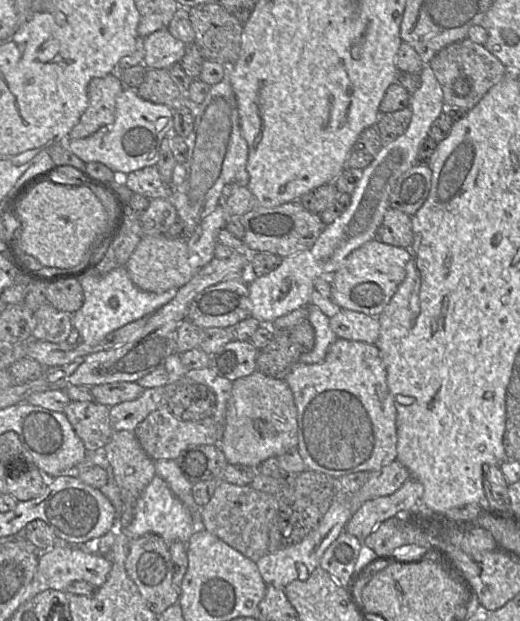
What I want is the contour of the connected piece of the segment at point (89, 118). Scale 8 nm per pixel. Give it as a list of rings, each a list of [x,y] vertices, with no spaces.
[[[117,70],[105,76],[92,78],[87,86],[88,107],[72,128],[68,139],[85,138],[115,119],[115,106],[123,83]]]

